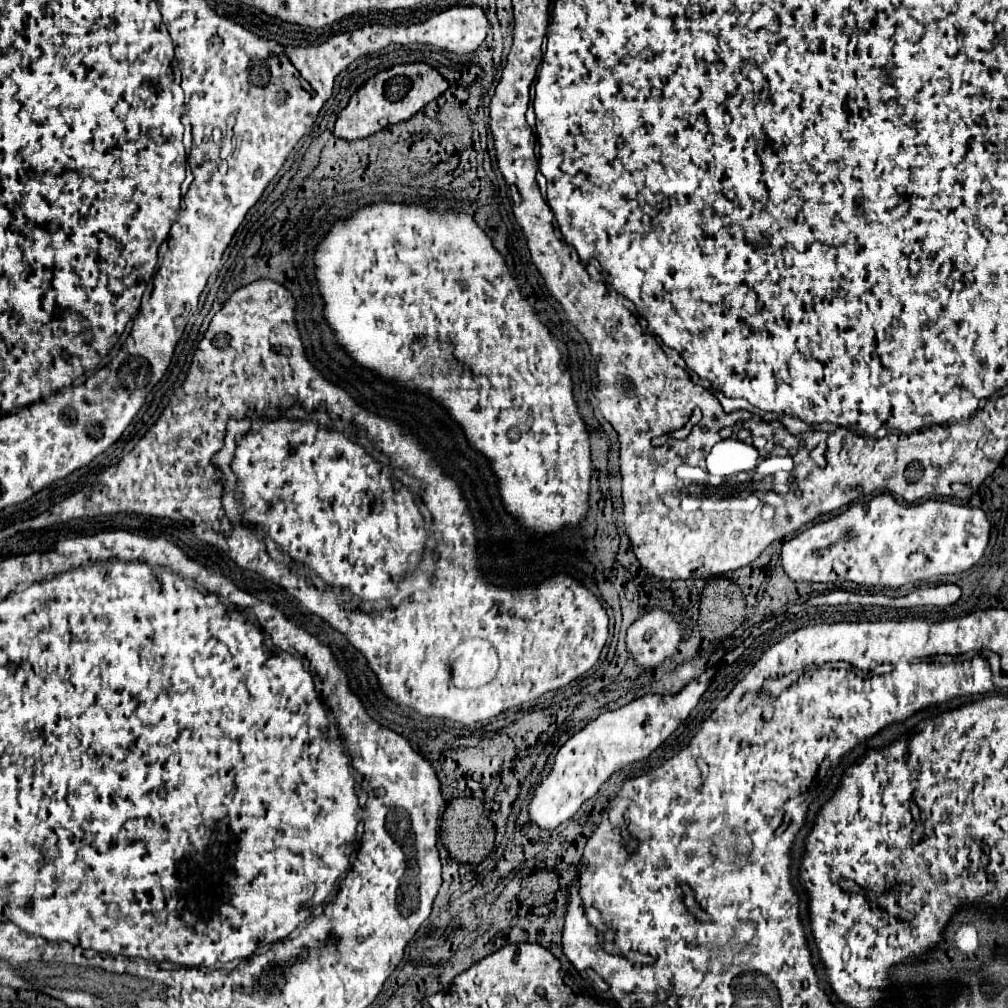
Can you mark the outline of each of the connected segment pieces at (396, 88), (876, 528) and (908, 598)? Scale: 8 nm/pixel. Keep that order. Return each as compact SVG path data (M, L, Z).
M414 62L414 64L398 64L388 70L378 72L370 80L366 80L356 92L354 102L348 102L346 108L336 118L334 134L344 140L366 138L380 128L380 120L388 118L390 124L398 124L420 112L428 102L436 100L442 92L446 92L448 80L430 64Z
M878 494L860 504L850 506L842 514L814 524L784 542L782 546L782 566L790 580L796 582L836 582L850 580L858 584L886 584L904 586L908 582L926 580L944 574L960 574L972 568L986 550L990 538L990 522L980 508L963 504L948 504L928 500L922 504L898 504L892 494Z
M940 584L918 589L902 598L906 608L912 606L950 606L960 598L960 588L955 584Z

